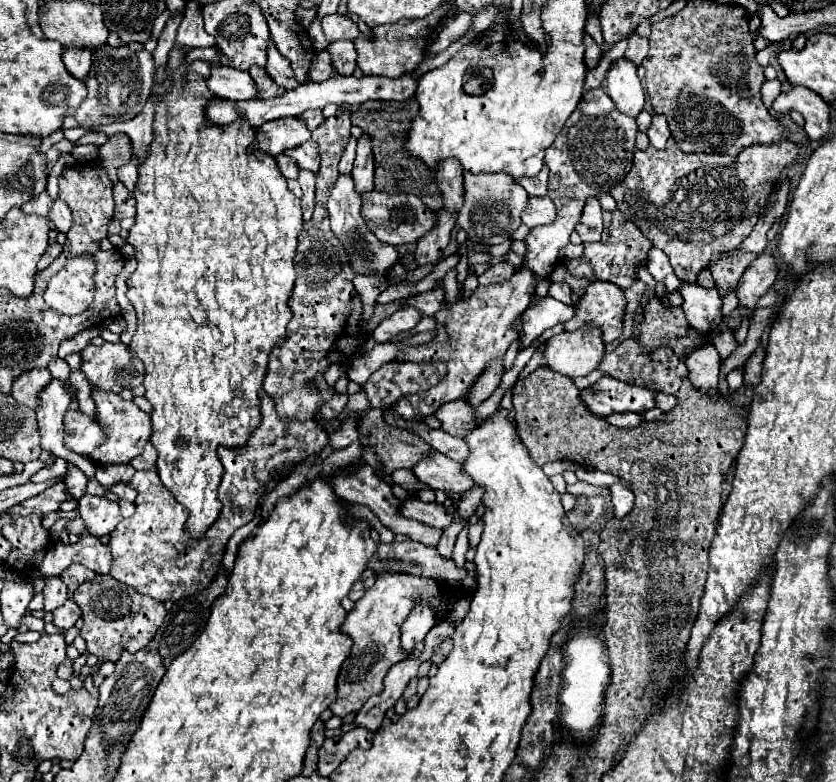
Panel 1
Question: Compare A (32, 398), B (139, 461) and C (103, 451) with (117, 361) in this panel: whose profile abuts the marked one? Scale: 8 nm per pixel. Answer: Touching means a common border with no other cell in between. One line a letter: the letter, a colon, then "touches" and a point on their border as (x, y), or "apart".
A: apart
B: apart
C: touches (105, 391)

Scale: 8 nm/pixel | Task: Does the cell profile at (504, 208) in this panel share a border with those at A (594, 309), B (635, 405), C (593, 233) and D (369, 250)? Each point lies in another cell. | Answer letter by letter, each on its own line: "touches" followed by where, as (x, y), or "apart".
A: apart
B: apart
C: apart
D: apart

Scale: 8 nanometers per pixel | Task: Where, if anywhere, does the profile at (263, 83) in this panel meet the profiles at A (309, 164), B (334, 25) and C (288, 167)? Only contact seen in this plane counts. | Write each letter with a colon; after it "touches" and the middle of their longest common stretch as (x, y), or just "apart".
A: apart
B: apart
C: apart

